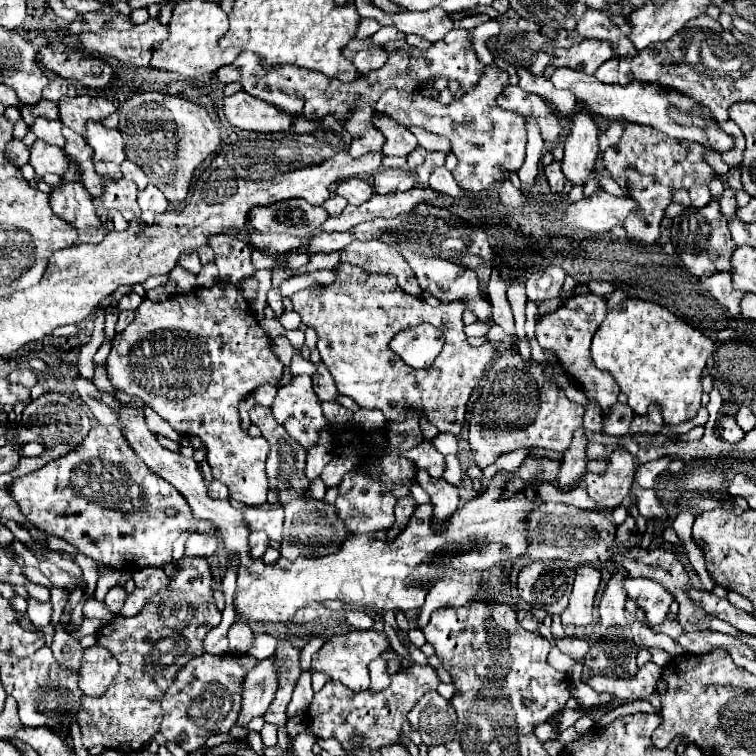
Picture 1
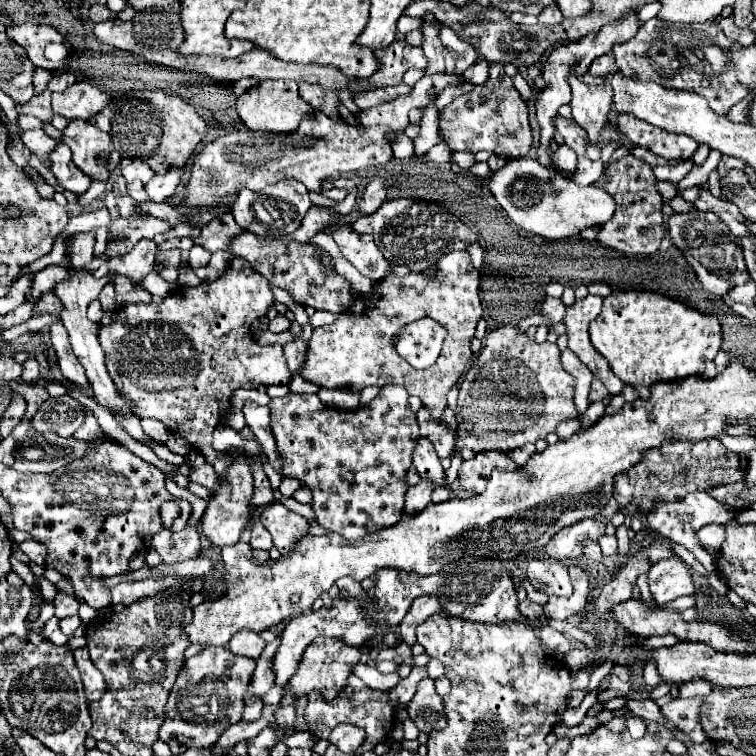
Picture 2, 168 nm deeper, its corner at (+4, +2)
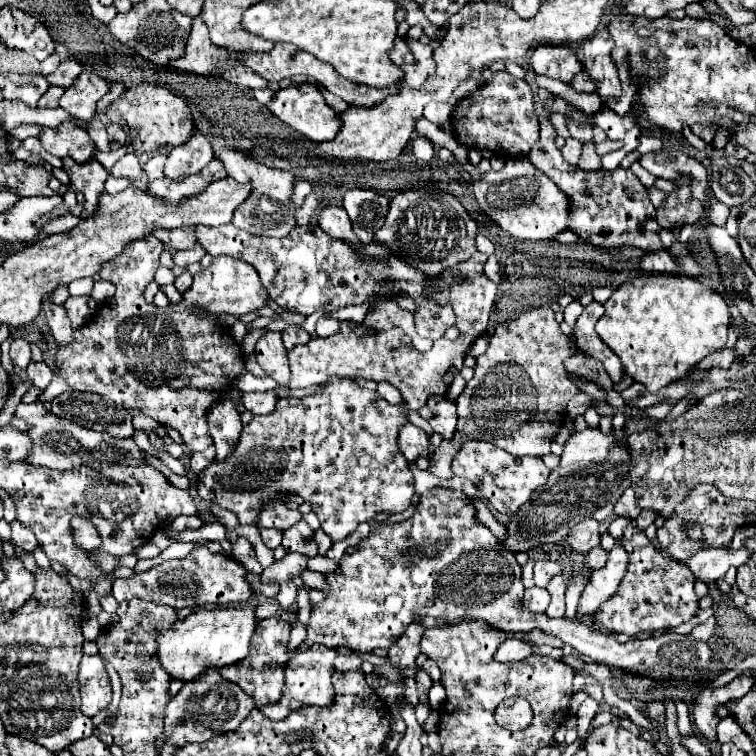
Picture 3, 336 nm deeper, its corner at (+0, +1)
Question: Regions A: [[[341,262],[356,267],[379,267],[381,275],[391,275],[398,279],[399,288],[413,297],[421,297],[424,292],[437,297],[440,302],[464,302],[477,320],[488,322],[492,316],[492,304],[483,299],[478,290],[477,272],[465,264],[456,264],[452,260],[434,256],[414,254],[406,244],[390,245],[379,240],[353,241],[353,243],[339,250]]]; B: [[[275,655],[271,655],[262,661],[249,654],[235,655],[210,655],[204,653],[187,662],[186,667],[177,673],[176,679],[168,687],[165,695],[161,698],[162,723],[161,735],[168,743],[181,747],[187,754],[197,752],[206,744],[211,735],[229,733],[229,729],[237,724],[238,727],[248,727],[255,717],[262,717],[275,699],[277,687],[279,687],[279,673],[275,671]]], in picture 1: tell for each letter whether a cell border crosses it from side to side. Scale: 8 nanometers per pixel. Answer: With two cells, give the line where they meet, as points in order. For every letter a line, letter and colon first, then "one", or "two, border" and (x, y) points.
A: two, border (397, 245), (397, 251), (413, 271), (418, 284), (424, 291)
B: two, border (258, 662), (246, 674), (243, 680), (241, 706), (236, 723)

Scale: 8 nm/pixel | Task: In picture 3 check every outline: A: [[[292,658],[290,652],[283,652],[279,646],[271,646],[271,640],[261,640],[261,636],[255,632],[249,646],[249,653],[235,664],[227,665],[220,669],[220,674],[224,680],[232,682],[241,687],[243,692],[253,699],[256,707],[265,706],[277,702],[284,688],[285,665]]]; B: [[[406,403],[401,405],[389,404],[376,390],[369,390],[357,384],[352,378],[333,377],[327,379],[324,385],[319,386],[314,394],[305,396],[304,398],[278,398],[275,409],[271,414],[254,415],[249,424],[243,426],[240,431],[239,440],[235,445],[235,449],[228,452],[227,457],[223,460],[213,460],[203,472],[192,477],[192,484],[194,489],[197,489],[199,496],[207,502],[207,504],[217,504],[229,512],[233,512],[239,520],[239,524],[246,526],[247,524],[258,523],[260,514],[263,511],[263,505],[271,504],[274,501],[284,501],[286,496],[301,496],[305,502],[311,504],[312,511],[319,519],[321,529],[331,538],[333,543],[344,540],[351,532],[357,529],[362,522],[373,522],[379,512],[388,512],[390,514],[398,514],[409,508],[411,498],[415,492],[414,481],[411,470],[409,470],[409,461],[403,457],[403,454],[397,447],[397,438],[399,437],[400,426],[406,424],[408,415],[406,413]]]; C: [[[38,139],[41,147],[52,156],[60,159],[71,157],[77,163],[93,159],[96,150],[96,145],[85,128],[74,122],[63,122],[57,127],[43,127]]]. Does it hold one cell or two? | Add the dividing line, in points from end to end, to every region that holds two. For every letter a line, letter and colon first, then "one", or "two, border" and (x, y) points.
A: one
B: one
C: one

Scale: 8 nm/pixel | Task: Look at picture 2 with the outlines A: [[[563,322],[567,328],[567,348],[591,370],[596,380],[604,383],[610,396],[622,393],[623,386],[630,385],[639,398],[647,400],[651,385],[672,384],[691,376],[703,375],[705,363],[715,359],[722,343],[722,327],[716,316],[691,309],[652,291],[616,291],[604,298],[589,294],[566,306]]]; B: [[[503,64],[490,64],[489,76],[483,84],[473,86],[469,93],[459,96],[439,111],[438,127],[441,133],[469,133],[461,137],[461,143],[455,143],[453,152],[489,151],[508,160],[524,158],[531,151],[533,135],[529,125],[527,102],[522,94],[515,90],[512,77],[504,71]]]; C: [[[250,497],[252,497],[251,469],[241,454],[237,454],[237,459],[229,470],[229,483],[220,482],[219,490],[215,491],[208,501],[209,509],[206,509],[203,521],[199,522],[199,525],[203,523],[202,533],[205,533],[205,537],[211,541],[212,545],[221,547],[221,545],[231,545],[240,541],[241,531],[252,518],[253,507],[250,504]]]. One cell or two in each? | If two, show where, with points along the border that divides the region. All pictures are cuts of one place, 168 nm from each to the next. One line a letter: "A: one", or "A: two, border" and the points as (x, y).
A: two, border (604, 298), (598, 313), (588, 325), (589, 340), (624, 384)
B: one
C: one

